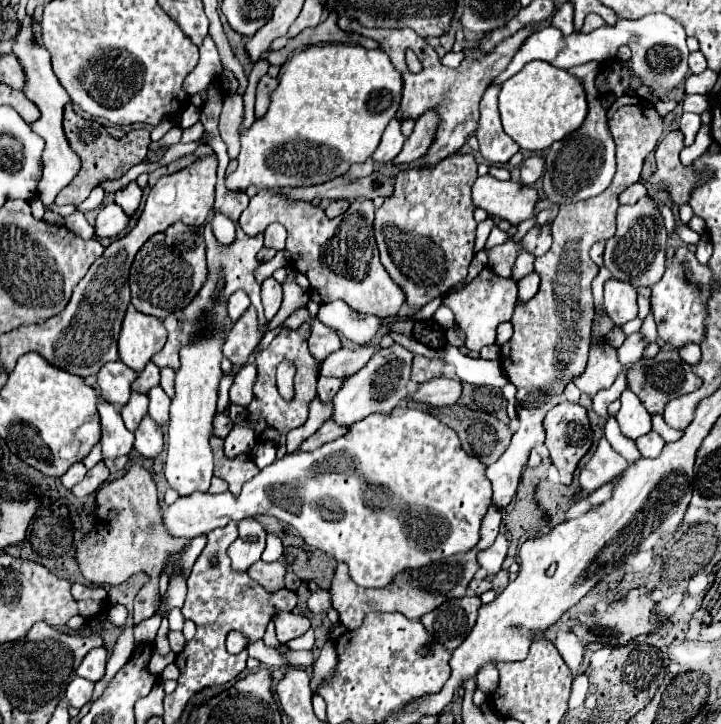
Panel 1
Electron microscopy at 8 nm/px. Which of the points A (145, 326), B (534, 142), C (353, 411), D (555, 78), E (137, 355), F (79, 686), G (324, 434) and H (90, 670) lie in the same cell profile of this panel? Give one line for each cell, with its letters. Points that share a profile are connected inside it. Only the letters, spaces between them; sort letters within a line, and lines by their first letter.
A E
B D
C
F
G
H

